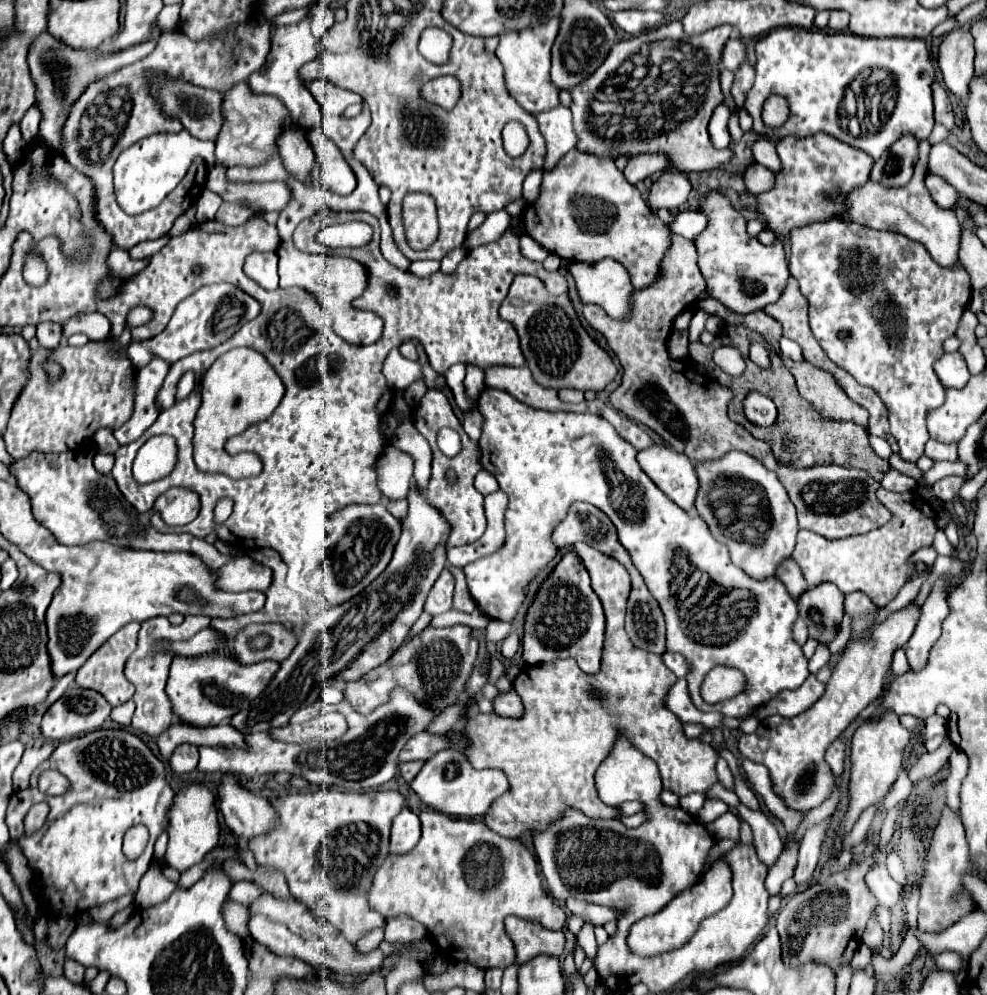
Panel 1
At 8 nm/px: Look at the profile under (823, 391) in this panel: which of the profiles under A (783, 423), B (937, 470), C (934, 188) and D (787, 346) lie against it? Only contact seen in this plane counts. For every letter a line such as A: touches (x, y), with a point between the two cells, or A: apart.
A: touches (812, 405)
B: apart
C: apart
D: touches (793, 359)

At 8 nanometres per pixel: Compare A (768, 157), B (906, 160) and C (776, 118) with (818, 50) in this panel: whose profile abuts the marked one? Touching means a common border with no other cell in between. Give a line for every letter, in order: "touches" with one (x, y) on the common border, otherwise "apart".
A: touches (767, 139)
B: touches (894, 143)
C: touches (787, 114)

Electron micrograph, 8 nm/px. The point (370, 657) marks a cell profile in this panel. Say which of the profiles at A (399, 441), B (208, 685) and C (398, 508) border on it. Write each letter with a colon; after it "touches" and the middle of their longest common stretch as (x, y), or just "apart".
A: touches (419, 486)
B: touches (259, 693)
C: touches (406, 509)

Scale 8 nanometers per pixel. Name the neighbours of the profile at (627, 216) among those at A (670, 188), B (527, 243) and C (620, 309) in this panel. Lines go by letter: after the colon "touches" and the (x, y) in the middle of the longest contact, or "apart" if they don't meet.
A: touches (649, 206)
B: touches (538, 242)
C: touches (614, 260)

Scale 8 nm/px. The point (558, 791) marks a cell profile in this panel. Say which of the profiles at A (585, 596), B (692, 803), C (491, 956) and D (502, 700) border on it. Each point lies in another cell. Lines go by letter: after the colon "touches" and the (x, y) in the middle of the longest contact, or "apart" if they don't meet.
A: touches (604, 628)
B: touches (692, 793)
C: touches (497, 832)
D: touches (512, 716)

